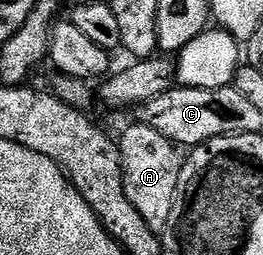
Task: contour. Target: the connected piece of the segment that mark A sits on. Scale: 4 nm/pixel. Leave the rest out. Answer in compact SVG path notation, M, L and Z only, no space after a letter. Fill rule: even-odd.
M133 124L117 139L122 154L124 192L132 200L132 208L144 216L148 228L161 236L168 228L168 216L172 216L172 204L176 200L176 188L180 184L183 155L179 147L169 142L156 128L145 124Z

